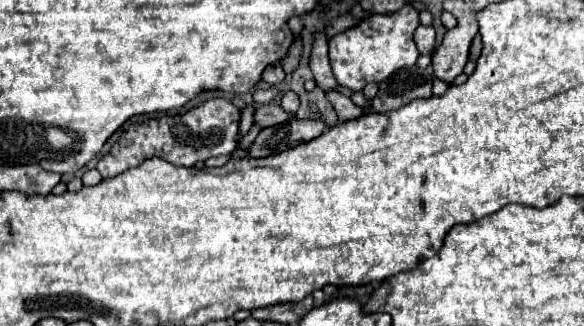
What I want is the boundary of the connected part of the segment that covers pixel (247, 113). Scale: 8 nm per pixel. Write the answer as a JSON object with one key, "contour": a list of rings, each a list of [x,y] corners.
{"contour":[[[245,105],[241,109],[241,133],[239,133],[239,137],[243,137],[249,131],[249,127],[253,125],[253,113],[255,113],[255,107],[251,107],[251,105]]]}

